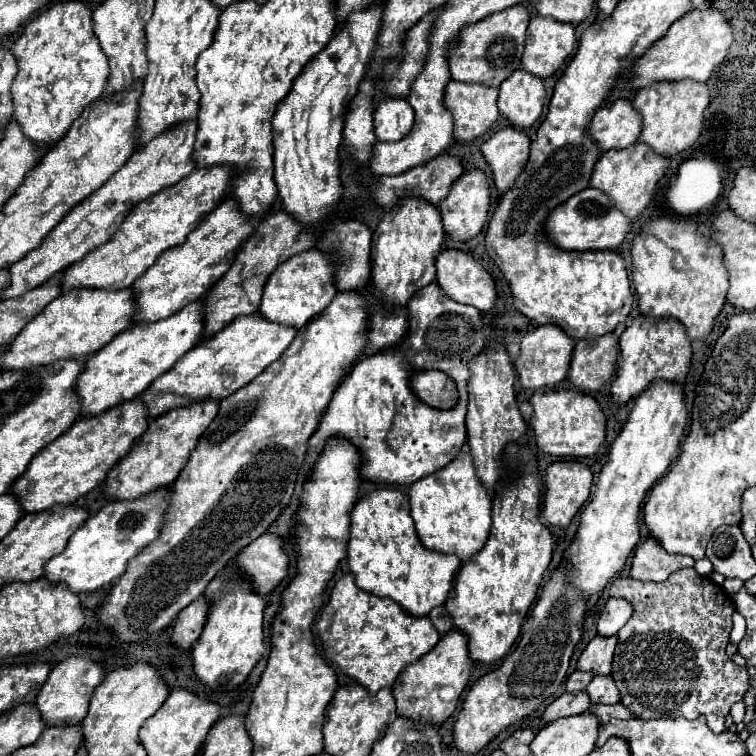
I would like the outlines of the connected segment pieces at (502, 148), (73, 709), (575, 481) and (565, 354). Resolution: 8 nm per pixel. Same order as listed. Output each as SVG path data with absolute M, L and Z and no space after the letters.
M503 128L495 132L483 146L481 152L491 166L493 182L499 194L505 194L523 172L529 158L531 140L517 128Z
M71 656L63 662L59 662L51 670L49 678L45 680L45 684L39 690L35 708L41 712L47 726L61 726L61 724L77 724L79 726L83 722L83 718L87 716L89 700L101 680L103 680L103 668L97 662L85 660L79 656Z
M557 460L549 464L545 470L545 494L543 494L543 508L541 508L543 520L549 526L567 528L573 516L579 512L579 508L587 502L591 494L591 484L593 484L593 474L579 460Z
M545 324L525 334L521 340L521 354L515 360L515 370L519 374L521 386L529 390L537 390L537 388L555 386L561 380L565 380L569 372L569 360L573 354L573 346L575 342L569 336L565 336L565 332L561 332L561 328L557 328L555 324Z

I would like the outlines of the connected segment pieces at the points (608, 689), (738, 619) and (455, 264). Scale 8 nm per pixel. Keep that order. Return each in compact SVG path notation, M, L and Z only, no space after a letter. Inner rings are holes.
M595 676L587 688L591 704L617 704L621 700L619 690L611 676Z
M738 612L733 614L733 627L730 633L730 642L738 644L746 634L746 622Z
M441 250L435 258L435 280L441 290L461 304L491 310L497 300L495 282L489 272L461 250Z

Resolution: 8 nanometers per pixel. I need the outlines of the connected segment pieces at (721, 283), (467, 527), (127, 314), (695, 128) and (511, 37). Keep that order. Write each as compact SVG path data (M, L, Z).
M657 218L643 226L631 246L633 286L643 316L679 320L689 340L705 340L719 316L729 288L719 244L697 234L697 222Z
M463 452L445 470L417 480L409 490L409 502L417 536L425 548L455 554L465 562L485 546L491 528L491 498L477 480L469 454Z
M77 288L43 308L11 342L11 348L1 356L1 370L29 370L49 366L55 360L83 360L109 344L117 334L133 322L133 290L91 290Z
M681 80L677 84L651 84L633 98L633 108L641 114L643 130L639 142L661 156L675 156L693 146L703 124L703 110L709 106L709 88L703 82Z
M511 6L507 10L495 12L485 20L465 26L459 32L459 42L451 46L449 68L453 80L459 82L477 82L485 86L499 88L505 78L521 68L525 32L529 24L529 12L525 6Z

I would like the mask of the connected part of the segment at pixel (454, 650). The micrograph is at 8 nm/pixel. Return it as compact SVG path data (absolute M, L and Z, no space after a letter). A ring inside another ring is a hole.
M457 630L447 632L431 652L421 656L417 662L409 664L397 676L393 684L397 716L413 722L423 722L423 724L429 722L435 728L441 726L455 712L459 696L467 686L471 668L473 668L473 662L469 660L469 648L467 648L465 636Z

